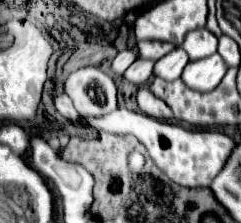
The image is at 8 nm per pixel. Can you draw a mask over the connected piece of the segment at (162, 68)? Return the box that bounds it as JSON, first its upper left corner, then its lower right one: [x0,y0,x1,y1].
[155,47,189,81]

